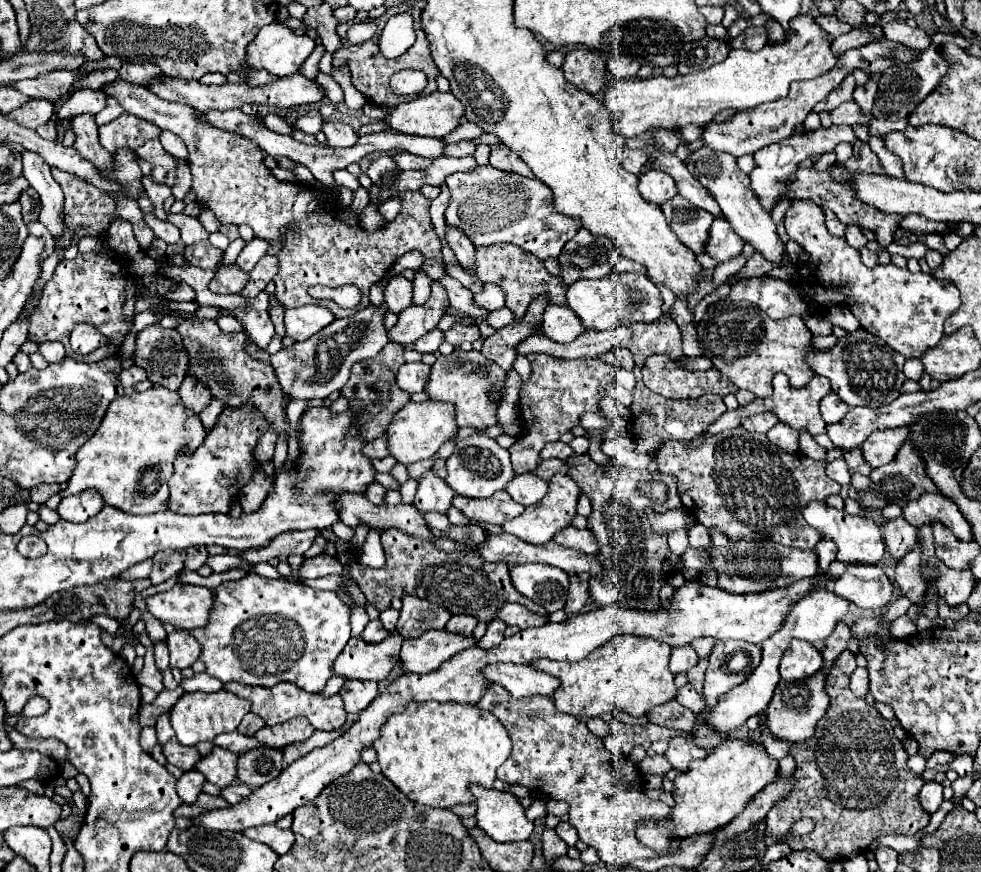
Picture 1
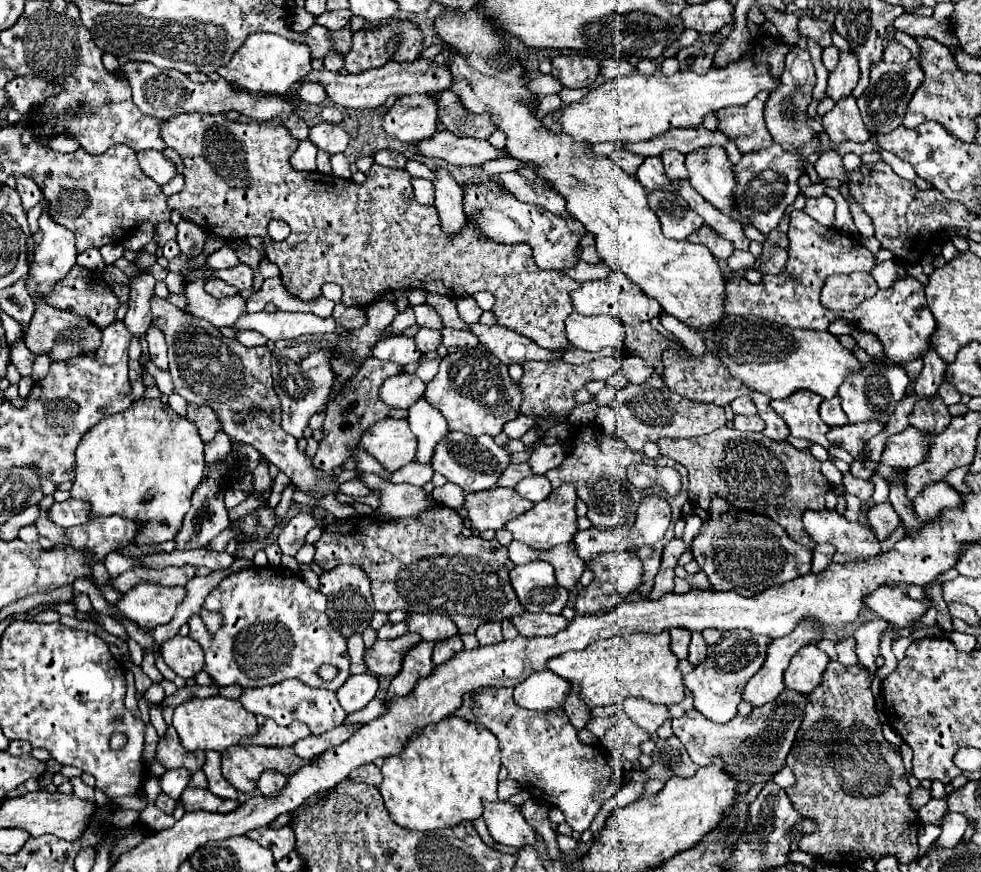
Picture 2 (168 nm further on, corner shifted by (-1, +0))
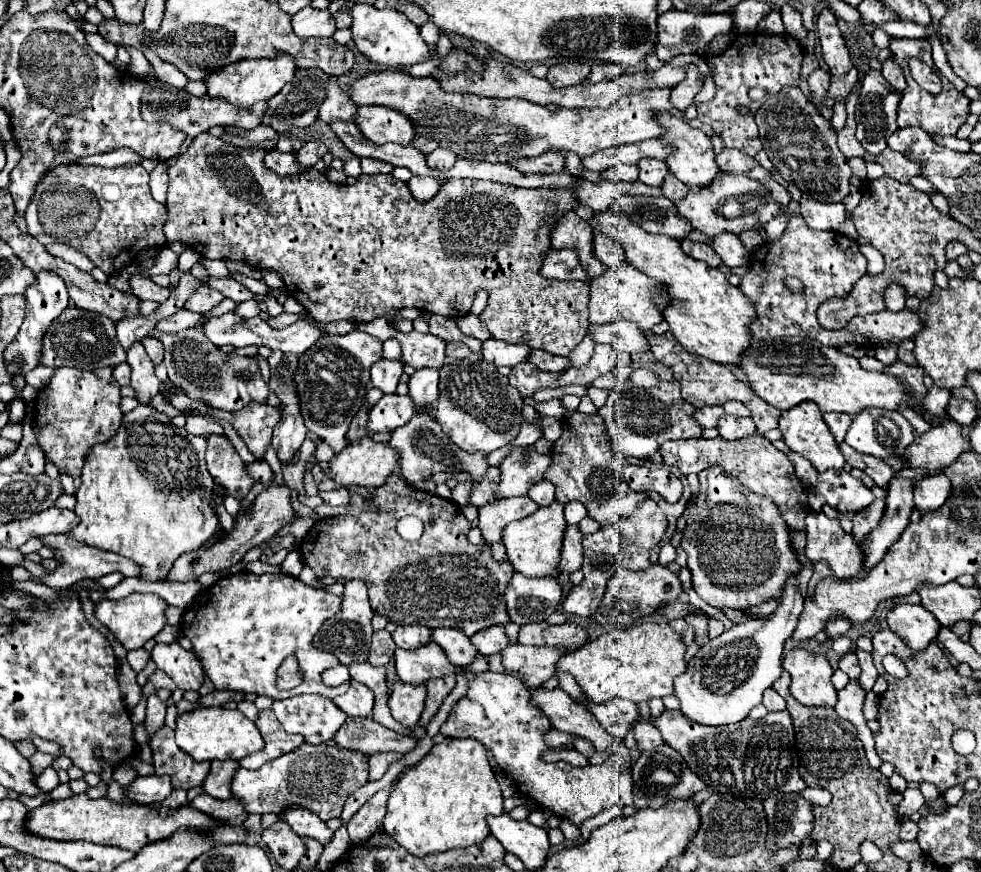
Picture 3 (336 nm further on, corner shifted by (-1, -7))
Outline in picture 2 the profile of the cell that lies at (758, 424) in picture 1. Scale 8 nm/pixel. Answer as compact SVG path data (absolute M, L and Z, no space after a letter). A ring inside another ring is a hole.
M735 416L733 426L741 432L761 432L765 428L765 422L759 416Z

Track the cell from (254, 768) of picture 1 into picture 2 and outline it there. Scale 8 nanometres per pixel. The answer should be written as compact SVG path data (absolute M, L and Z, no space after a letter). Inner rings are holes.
M267 770L257 780L257 788L263 796L273 796L273 792L279 792L279 788L283 788L285 784L287 784L287 776L277 770Z

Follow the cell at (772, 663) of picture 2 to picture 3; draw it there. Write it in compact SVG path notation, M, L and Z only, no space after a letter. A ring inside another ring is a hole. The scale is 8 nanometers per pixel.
M769 687L763 695L763 705L767 707L767 711L783 711L785 709L785 699L773 687Z

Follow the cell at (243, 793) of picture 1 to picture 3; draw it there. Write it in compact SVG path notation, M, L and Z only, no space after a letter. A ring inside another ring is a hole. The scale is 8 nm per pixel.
M213 761L211 763L211 773L207 775L203 789L215 799L231 799L231 781L235 771L239 769L237 761Z

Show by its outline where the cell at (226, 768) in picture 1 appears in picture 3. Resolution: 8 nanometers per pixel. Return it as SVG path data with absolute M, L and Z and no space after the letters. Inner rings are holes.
M331 741L309 745L303 743L295 751L265 763L257 771L237 769L233 779L233 797L245 803L249 813L275 813L281 815L289 807L303 807L319 815L321 821L329 821L341 815L347 797L367 783L367 755L343 749Z

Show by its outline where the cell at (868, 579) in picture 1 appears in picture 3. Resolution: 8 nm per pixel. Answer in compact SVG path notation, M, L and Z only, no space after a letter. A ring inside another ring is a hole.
M895 605L889 611L889 629L897 633L911 649L923 651L937 637L941 623L921 605Z

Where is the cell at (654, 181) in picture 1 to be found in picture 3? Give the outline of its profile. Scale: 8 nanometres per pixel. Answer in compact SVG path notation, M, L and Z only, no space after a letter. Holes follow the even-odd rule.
M641 159L637 167L639 167L639 181L651 187L661 187L665 175L669 173L665 161L659 159Z

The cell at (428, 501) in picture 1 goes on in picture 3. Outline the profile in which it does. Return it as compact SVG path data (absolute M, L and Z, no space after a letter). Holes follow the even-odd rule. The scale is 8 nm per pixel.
M431 367L417 369L409 379L409 395L415 401L415 407L425 407L431 411L439 395L437 385L439 385L439 369Z

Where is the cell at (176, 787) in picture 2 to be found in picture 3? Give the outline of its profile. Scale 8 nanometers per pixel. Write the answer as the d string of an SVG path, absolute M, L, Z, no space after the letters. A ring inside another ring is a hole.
M149 775L149 777L137 777L131 785L123 787L125 797L129 801L141 803L141 805L153 805L153 803L163 803L173 787L169 775Z

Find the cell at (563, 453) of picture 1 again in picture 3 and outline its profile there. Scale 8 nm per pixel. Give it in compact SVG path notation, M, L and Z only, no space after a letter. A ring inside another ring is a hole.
M515 447L501 461L501 481L495 491L495 499L527 495L529 487L543 479L545 467L549 467L549 455L541 455L531 447Z

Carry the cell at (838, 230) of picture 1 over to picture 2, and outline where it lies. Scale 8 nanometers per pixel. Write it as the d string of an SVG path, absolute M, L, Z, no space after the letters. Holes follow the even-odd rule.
M829 196L809 198L803 210L809 216L813 216L819 224L823 224L827 228L833 228L833 224L835 224L835 202Z

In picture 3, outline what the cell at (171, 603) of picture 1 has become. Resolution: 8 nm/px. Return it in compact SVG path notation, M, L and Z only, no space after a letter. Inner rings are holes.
M131 593L123 599L101 599L95 603L95 617L113 633L115 641L121 643L127 651L141 649L149 639L153 639L165 627L165 609L167 603L157 595L141 595Z

